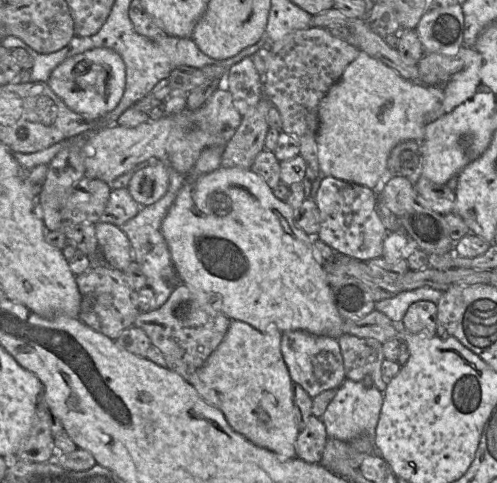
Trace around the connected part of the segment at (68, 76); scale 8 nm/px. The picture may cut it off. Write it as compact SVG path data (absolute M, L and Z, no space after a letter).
M94 48L72 56L51 73L48 86L74 112L99 119L120 102L126 85L126 67L121 56L110 48Z

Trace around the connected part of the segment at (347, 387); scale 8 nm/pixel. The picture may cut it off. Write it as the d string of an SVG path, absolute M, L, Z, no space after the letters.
M345 379L320 417L327 437L346 443L350 443L358 437L369 437L370 440L373 440L382 403L383 392L378 391L374 386L366 388L361 382Z

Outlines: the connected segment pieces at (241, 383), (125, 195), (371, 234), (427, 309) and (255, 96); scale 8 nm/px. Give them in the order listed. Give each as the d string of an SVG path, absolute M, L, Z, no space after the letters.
M231 320L227 333L217 348L188 379L198 394L218 408L231 428L253 444L266 448L285 458L296 457L295 441L299 427L293 404L293 382L281 353L281 336L277 328L260 332L251 325Z
M127 188L111 189L106 208L99 221L121 227L135 217L140 208Z
M324 176L315 202L321 216L320 230L316 238L330 246L338 255L360 261L382 257L383 243L388 231L376 212L376 192L362 185Z
M417 301L410 305L402 319L406 331L419 336L436 335L437 305L430 301Z
M246 57L229 68L228 90L232 94L235 108L242 117L262 98L261 76L251 57Z

